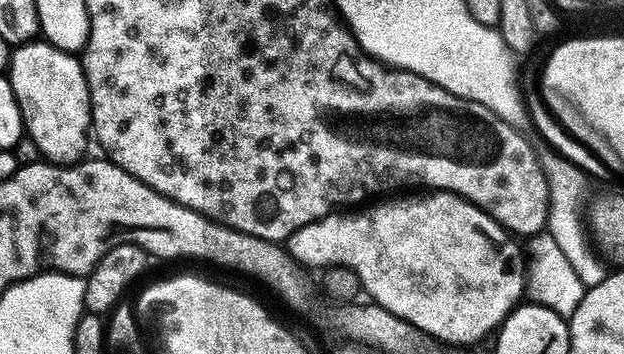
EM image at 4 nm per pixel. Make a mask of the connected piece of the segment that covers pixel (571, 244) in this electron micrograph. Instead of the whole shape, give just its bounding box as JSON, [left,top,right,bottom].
[536,142,608,289]

